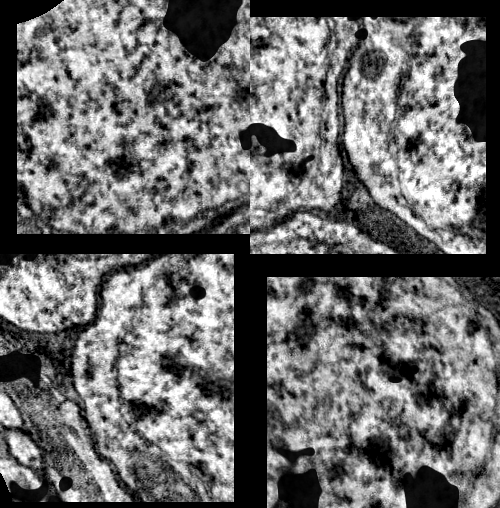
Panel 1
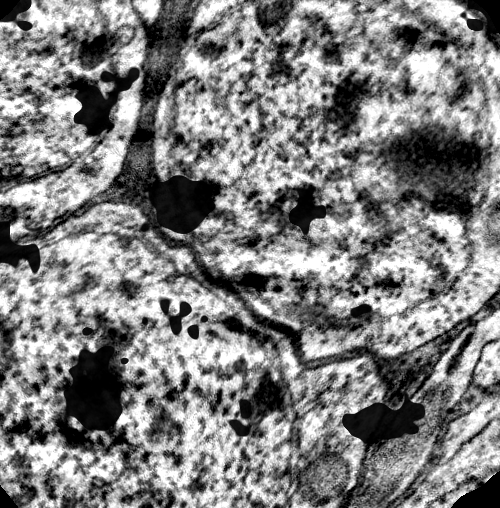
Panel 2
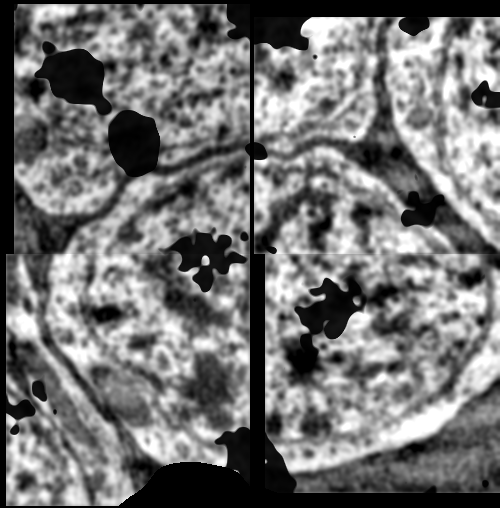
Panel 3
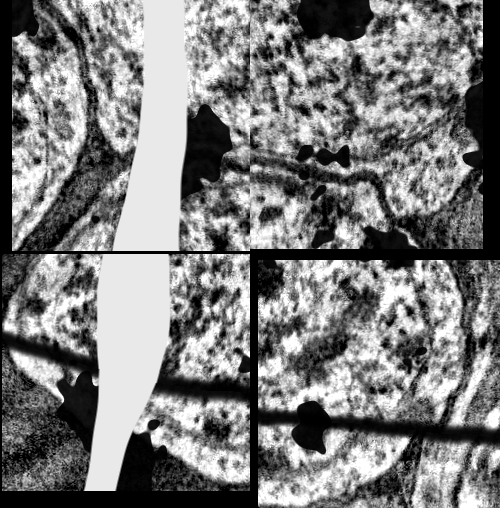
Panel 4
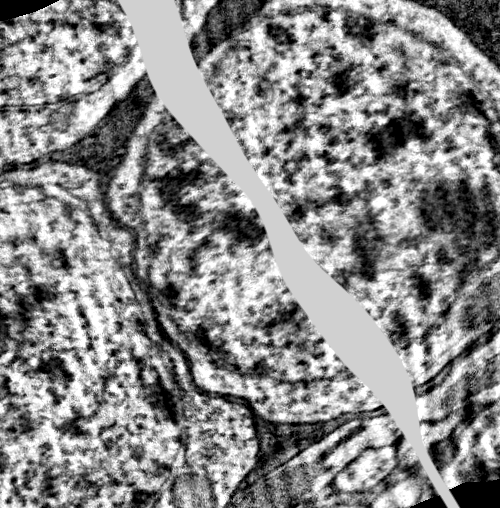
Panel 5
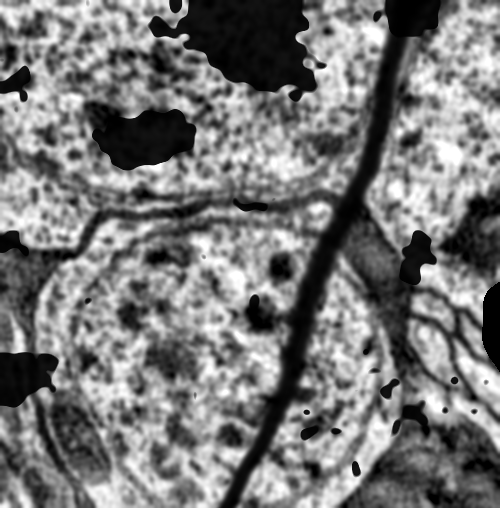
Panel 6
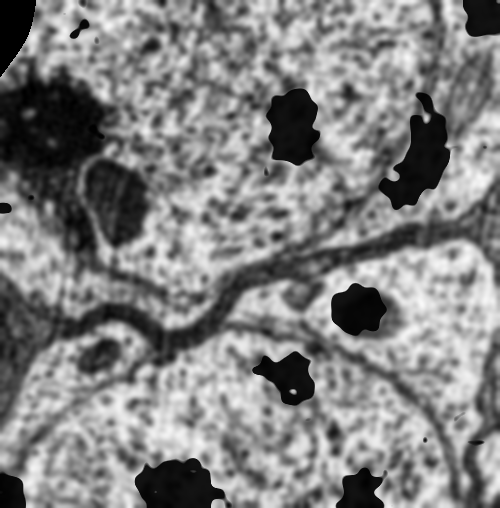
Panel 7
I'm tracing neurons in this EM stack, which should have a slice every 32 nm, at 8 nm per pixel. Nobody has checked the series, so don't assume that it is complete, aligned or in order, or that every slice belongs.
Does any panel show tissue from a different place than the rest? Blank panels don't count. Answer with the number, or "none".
7

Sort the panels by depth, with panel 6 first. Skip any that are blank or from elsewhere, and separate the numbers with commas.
6, 1, 4, 3, 5, 2

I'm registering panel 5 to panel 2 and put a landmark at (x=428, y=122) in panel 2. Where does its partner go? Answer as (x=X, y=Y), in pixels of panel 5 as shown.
(x=463, y=177)

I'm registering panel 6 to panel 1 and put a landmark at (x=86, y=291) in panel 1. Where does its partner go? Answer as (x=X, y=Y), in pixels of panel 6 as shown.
(x=79, y=222)

